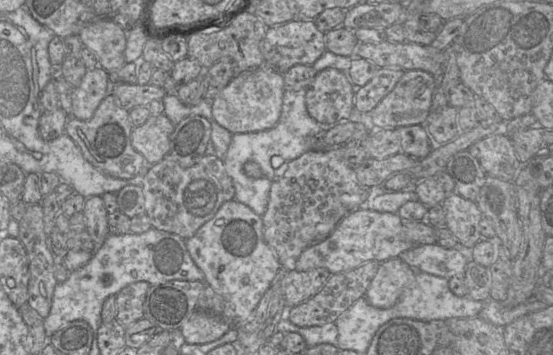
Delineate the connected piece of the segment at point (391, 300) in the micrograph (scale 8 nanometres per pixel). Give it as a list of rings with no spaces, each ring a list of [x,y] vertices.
[[[399,257],[381,262],[364,297],[375,308],[390,308],[412,283],[415,274],[416,270]]]

